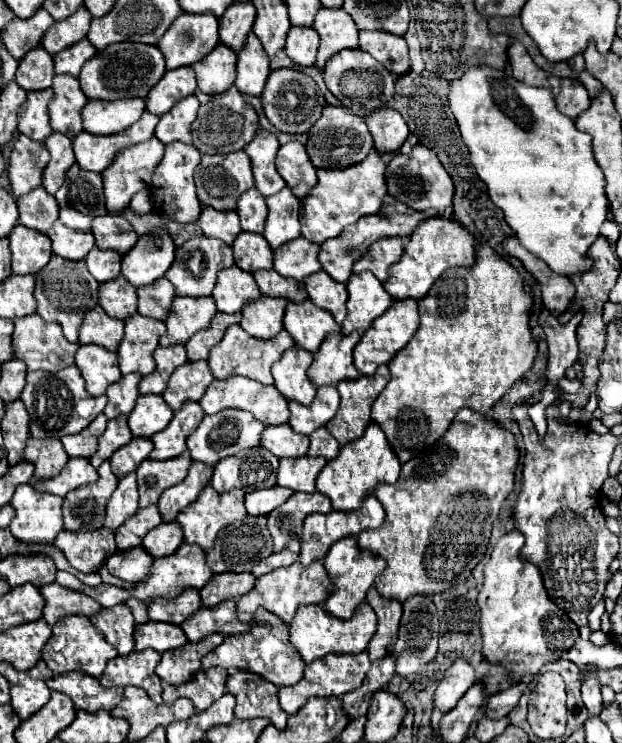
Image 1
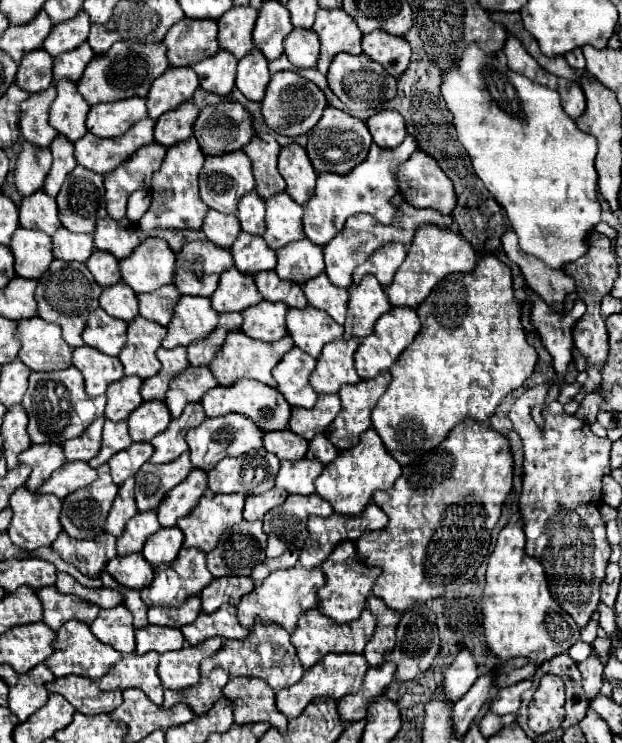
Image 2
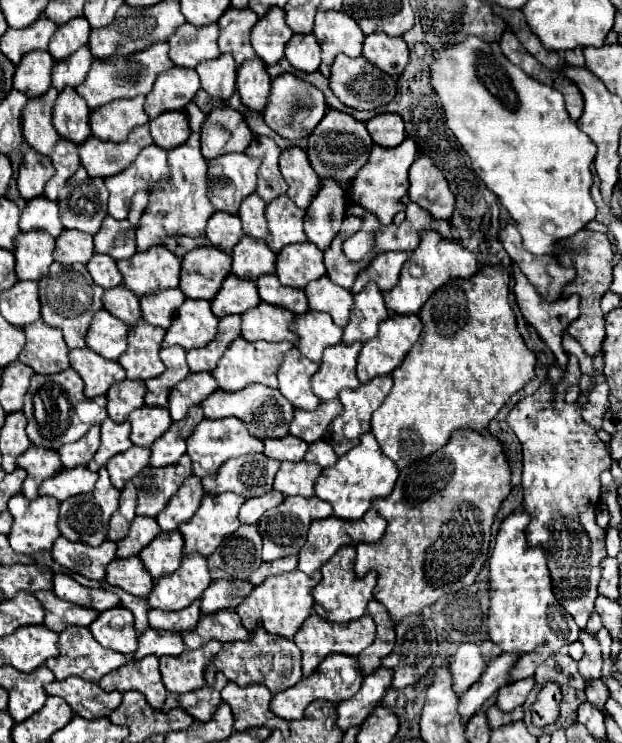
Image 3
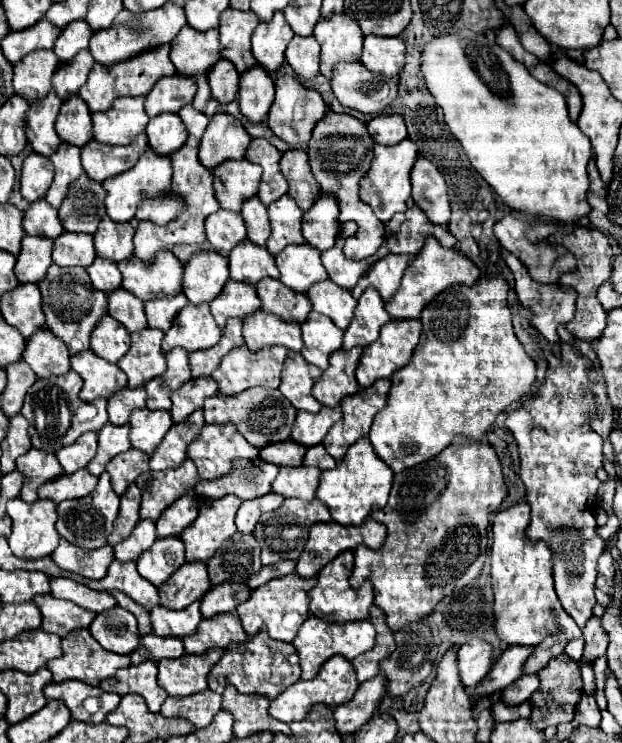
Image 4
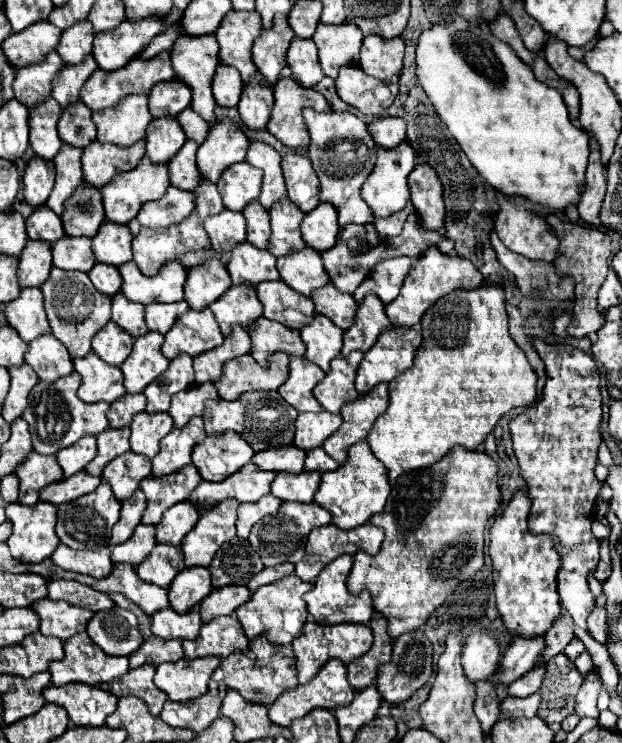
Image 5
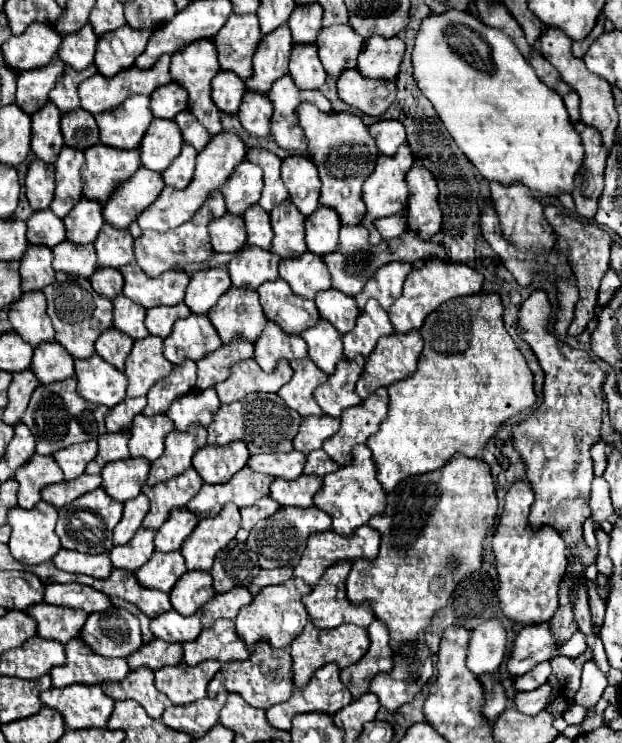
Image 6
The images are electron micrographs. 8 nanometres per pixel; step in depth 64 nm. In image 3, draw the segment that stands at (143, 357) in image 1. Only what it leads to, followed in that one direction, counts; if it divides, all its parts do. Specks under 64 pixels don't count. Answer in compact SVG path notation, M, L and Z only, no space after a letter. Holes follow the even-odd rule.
M140 322L128 332L128 348L118 358L130 380L148 380L164 372L164 364L158 356L166 330L148 322Z

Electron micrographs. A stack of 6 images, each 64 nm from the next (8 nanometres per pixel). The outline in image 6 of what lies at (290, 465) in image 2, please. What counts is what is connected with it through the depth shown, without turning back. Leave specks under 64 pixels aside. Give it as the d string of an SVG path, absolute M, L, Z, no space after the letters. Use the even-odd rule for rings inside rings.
M302 474L296 480L276 478L272 482L270 496L276 502L280 502L282 506L308 508L308 506L312 506L312 498L320 490L320 486L322 486L322 478L318 478L318 476L306 476L306 474Z

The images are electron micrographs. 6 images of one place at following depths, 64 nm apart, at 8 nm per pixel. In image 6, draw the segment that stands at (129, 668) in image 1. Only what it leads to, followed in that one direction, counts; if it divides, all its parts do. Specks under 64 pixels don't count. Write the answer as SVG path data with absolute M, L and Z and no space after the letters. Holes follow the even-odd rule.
M138 668L130 672L124 680L120 682L104 682L100 684L104 694L108 694L114 700L136 700L144 706L150 718L160 718L168 698L156 690L154 686L154 672L150 668Z

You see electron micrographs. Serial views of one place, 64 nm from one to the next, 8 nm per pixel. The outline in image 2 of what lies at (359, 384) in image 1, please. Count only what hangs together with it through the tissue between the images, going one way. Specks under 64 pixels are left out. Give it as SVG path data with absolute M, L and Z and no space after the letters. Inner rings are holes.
M380 372L380 376L372 380L362 380L360 384L346 384L340 388L338 396L342 400L342 410L326 430L326 436L336 444L338 450L358 444L360 434L370 428L370 412L378 398L386 392L388 384L390 372Z

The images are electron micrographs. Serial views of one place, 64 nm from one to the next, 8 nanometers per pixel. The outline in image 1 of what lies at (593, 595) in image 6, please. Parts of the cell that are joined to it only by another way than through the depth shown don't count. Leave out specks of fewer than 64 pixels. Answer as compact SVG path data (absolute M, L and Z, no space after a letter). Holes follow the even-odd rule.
M586 666L588 674L582 684L582 700L584 706L588 708L590 716L600 716L602 712L602 696L600 696L600 682L598 682L598 668L596 666Z

